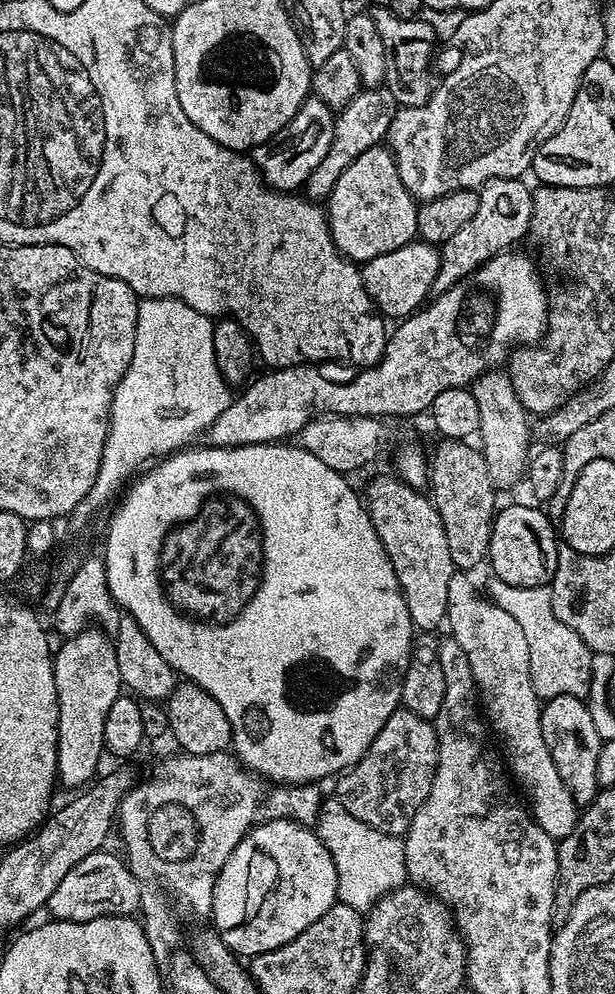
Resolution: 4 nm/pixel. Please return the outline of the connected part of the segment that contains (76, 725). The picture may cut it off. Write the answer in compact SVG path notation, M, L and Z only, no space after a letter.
M89 626L76 636L69 636L63 641L61 648L54 652L54 686L58 694L58 766L56 778L61 785L80 790L97 775L96 767L100 759L105 759L104 727L106 714L110 714L110 706L122 694L120 675L118 674L118 658L116 645L104 632L99 632L95 626Z

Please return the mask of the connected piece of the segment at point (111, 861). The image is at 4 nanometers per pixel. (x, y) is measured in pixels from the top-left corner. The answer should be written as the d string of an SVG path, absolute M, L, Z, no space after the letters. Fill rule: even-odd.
M101 850L82 858L58 883L46 905L46 912L53 921L84 923L100 916L132 916L139 909L141 881L117 853L116 857L108 851Z

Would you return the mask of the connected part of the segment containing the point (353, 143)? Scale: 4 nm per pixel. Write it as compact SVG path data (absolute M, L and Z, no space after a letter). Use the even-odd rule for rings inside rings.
M386 86L379 88L361 87L359 94L345 108L339 109L336 125L334 126L334 140L330 142L330 150L326 150L326 158L318 162L314 169L314 174L303 186L303 191L308 199L317 202L327 201L328 196L334 190L334 182L342 178L342 173L346 171L346 166L358 158L358 154L366 154L366 150L375 148L385 143L390 122L394 122L398 105L394 94Z

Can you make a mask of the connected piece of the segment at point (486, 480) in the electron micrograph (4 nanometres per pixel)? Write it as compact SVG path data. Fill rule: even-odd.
M441 439L439 443L430 456L430 499L446 530L453 569L472 570L468 568L483 565L488 558L498 489L490 482L490 470L486 470L486 458L479 447L471 448L471 443L463 440Z

